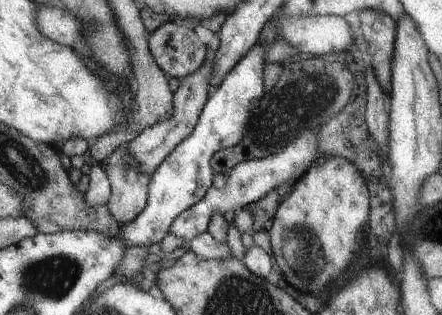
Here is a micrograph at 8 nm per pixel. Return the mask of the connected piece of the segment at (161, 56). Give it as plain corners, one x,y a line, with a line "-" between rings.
160,25
148,40
156,64
169,78
182,80
206,63
206,45
200,43
194,31
172,25

